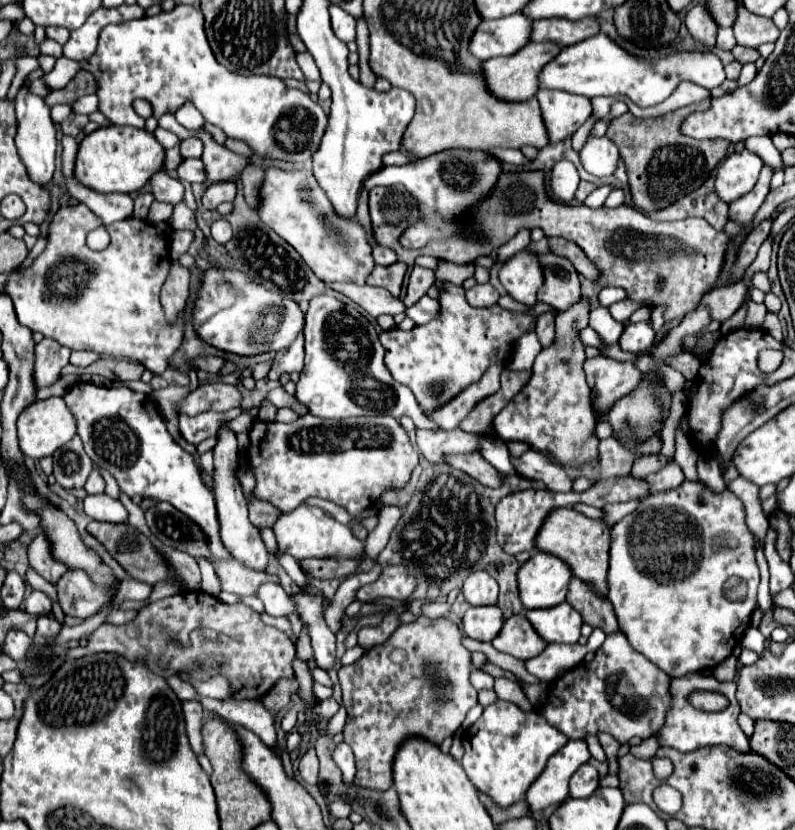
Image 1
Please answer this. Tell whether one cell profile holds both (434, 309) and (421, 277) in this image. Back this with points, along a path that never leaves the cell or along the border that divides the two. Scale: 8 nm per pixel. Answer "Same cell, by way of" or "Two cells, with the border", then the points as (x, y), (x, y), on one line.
Two cells, with the border (407, 307), (412, 307), (416, 302), (420, 301), (420, 298), (423, 298), (425, 295), (427, 295)

